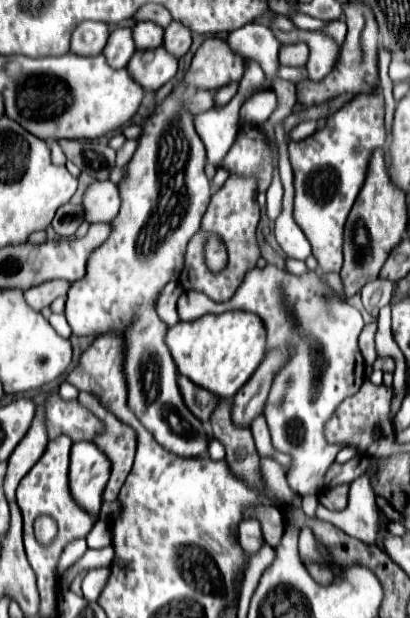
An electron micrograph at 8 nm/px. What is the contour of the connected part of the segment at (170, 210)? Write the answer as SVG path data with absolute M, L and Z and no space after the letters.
M185 83L175 85L173 93L161 105L157 105L153 115L143 123L135 155L125 165L125 177L117 185L121 197L121 209L117 217L109 223L111 235L103 245L99 245L91 253L85 277L71 285L65 305L65 317L75 335L105 335L113 331L125 335L127 361L123 361L123 373L127 383L127 405L141 421L141 425L167 451L179 457L199 457L207 453L211 433L203 427L199 419L193 417L193 413L187 409L181 397L177 385L177 367L165 343L167 325L159 319L155 311L157 297L163 291L163 287L169 281L177 281L183 271L185 247L189 239L199 231L201 219L207 211L212 196L211 183L205 174L205 145L195 131L193 113L187 111L183 95L185 95Z

